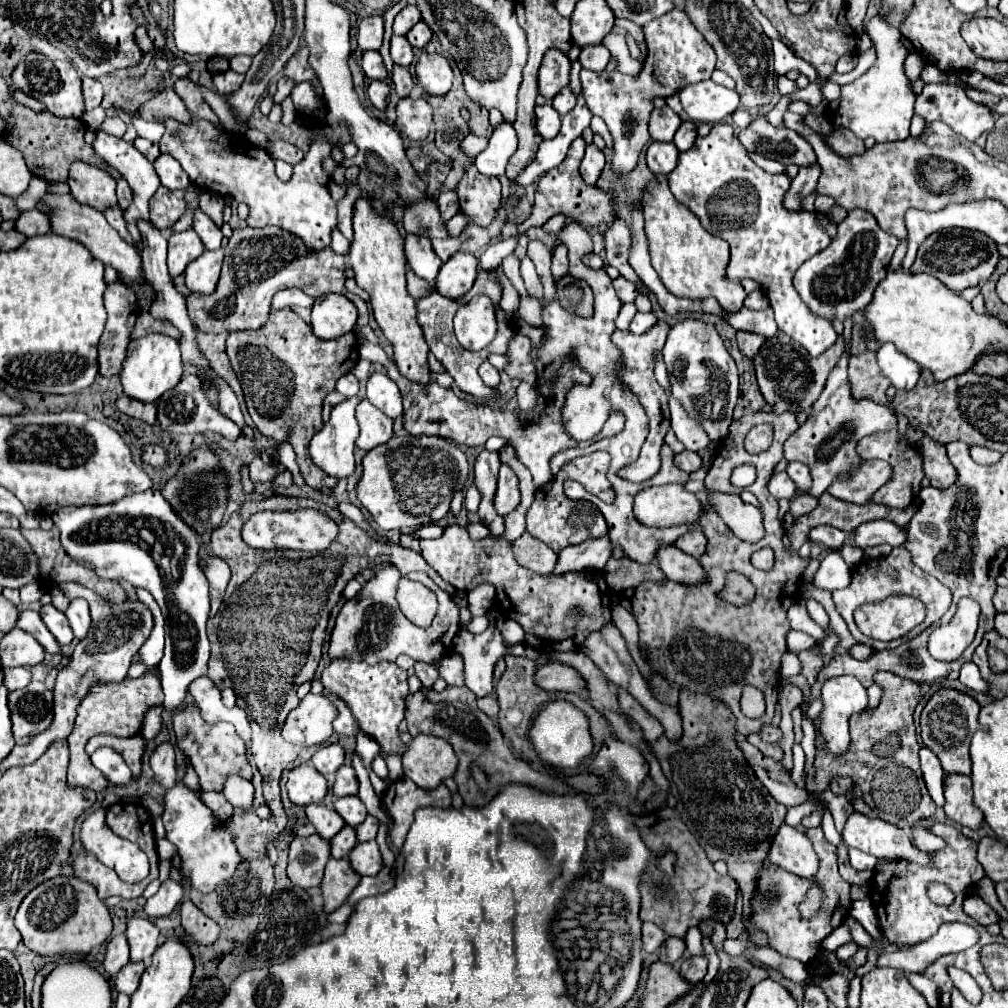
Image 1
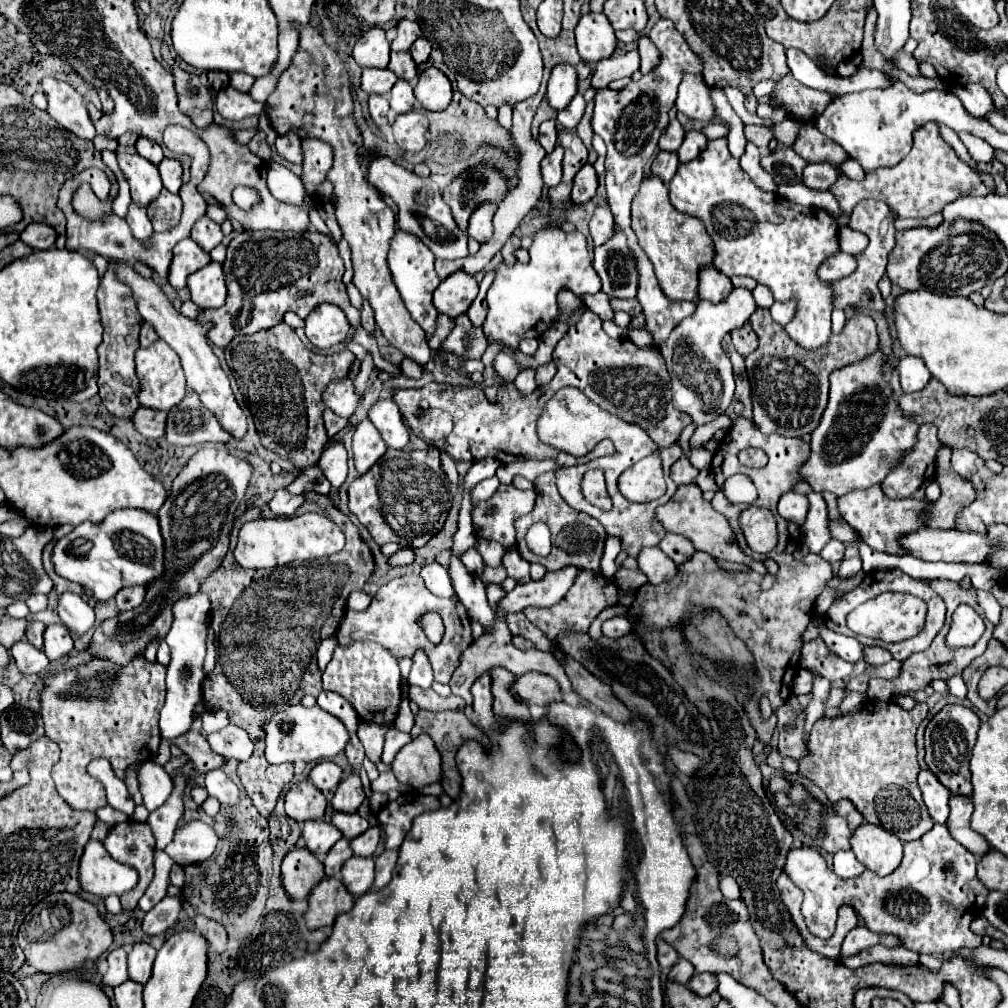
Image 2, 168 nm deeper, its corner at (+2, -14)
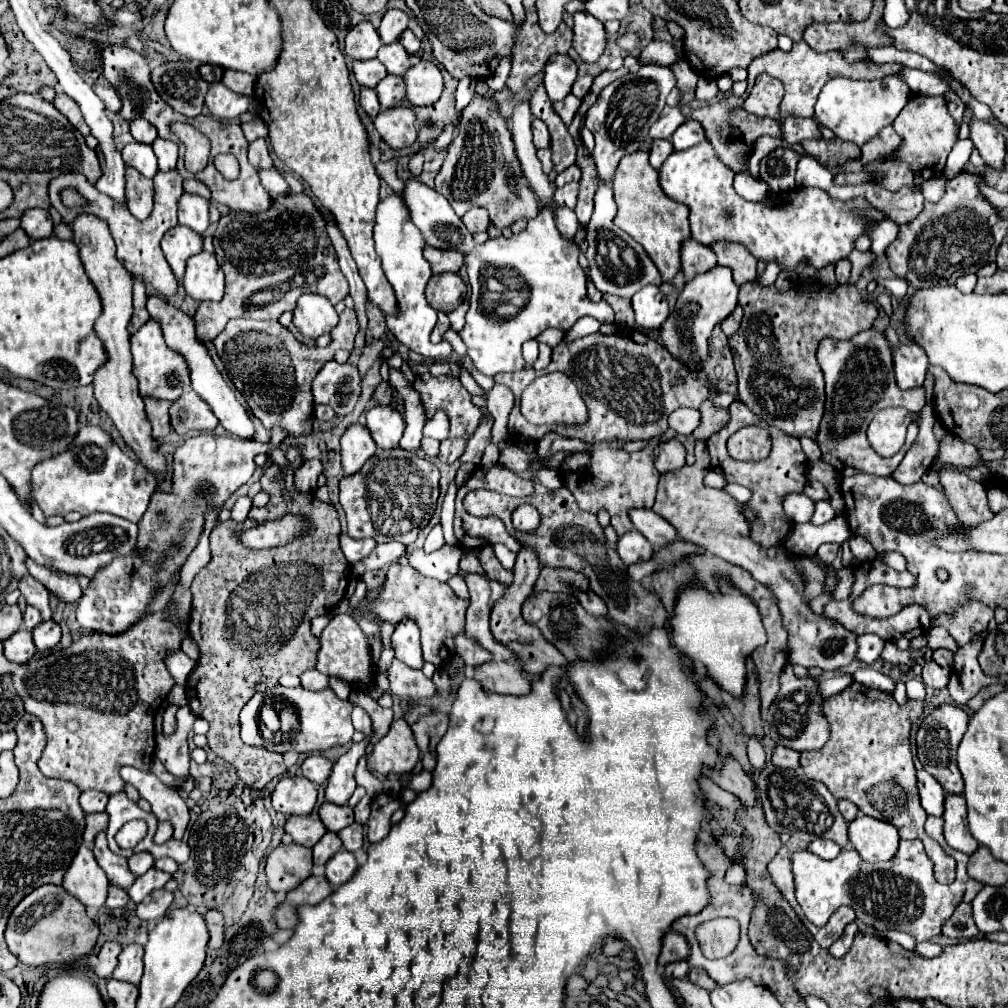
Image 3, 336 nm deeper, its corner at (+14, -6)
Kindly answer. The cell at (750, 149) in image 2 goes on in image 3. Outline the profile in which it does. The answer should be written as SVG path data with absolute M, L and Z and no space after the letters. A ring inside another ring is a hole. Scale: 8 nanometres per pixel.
M740 172L734 178L734 190L745 200L760 202L768 197L770 188L764 180L754 180L750 172Z

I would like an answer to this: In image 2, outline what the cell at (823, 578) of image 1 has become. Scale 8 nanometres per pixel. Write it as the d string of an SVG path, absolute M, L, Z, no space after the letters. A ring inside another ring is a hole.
M856 556L856 558L846 558L846 560L842 560L842 564L840 564L840 570L838 570L838 578L842 578L842 580L846 580L846 578L850 578L850 576L854 576L856 572L860 572L862 570L862 560Z

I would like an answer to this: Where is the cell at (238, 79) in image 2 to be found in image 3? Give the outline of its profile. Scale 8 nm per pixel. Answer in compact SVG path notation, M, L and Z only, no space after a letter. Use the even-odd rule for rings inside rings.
M226 70L224 78L222 78L224 86L228 86L232 92L242 94L242 96L252 96L254 94L254 82L256 76L246 74L246 72L236 72L236 70Z

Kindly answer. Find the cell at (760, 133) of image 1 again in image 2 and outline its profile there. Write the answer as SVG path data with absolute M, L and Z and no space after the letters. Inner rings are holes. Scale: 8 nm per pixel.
M778 146L760 158L760 166L774 178L776 184L794 184L802 180L802 170L808 166L808 162L800 158L794 148Z

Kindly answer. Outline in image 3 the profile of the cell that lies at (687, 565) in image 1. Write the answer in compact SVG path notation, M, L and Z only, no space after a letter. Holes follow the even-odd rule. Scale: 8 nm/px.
M630 530L628 534L620 536L618 540L618 556L622 558L622 562L626 566L636 564L640 560L648 560L652 558L652 546L648 544L648 540L644 540L644 536L640 536L640 532Z

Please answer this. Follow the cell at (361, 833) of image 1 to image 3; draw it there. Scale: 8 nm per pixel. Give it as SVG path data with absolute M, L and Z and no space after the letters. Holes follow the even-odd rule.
M350 824L348 828L344 828L344 830L340 830L338 832L338 836L340 836L340 840L344 842L344 848L346 850L350 850L350 852L356 852L356 850L360 850L362 848L362 842L364 842L364 832L362 832L362 826L360 824Z

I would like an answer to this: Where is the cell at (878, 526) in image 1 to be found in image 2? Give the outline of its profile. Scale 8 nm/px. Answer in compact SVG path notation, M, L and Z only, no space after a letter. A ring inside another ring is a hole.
M920 528L904 536L900 544L904 544L904 550L908 556L914 556L926 562L984 564L992 556L986 534L974 534L974 532Z

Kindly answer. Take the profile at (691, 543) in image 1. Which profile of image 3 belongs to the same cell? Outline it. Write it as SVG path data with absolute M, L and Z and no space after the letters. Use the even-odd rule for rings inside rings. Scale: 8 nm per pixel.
M632 508L628 512L634 528L646 536L646 540L654 546L660 548L664 544L668 544L670 540L676 538L676 528L666 522L660 514L648 510L648 508Z

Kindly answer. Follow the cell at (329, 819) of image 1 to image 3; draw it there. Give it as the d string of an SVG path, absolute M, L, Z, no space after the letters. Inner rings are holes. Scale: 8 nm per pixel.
M290 816L284 824L284 830L292 836L296 844L306 848L312 848L326 834L324 824L312 816Z

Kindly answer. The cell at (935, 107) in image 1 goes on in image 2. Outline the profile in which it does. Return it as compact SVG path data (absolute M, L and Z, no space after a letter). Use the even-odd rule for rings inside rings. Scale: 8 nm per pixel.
M960 132L958 138L968 148L968 154L972 156L974 162L990 162L990 158L994 156L994 148L988 146L986 140L980 140L980 138L972 136L970 132Z

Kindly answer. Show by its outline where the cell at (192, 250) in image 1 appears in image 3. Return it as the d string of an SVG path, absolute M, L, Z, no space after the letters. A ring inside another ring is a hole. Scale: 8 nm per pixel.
M174 226L164 234L162 250L164 250L164 256L166 256L172 272L182 282L188 258L194 254L200 254L204 250L202 236L198 232L192 232L188 226Z

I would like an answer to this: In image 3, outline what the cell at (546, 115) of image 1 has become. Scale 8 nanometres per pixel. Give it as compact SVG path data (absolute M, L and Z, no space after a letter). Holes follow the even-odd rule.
M534 120L532 124L534 130L534 144L536 148L548 148L550 146L550 132L542 120Z

